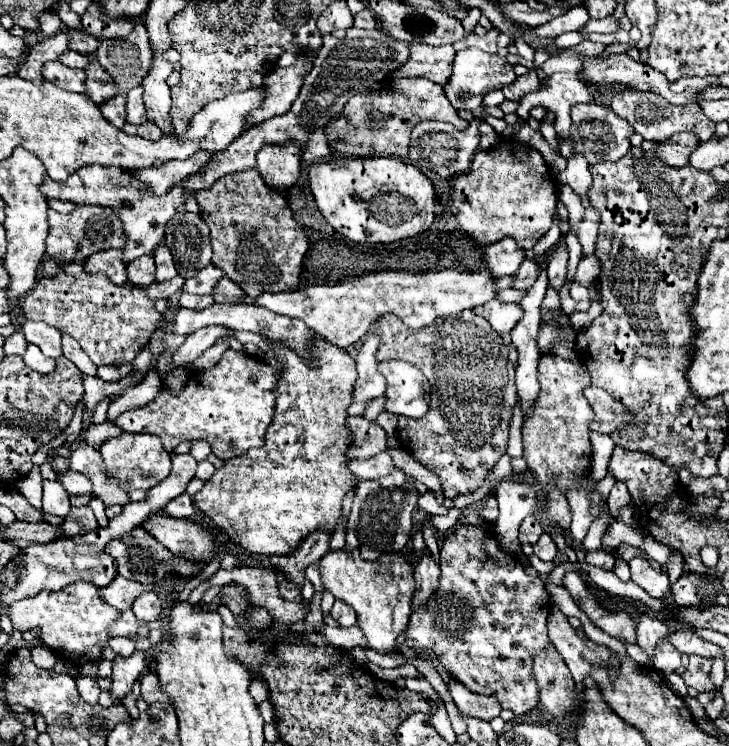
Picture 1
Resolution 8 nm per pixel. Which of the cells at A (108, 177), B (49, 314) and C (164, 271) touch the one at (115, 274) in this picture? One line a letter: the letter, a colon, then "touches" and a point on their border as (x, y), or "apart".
A: touches (122, 257)
B: touches (105, 275)
C: apart

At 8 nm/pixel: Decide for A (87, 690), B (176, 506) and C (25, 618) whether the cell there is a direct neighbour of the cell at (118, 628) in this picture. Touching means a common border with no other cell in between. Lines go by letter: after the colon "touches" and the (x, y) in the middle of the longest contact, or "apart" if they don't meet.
A: apart
B: apart
C: touches (110, 623)

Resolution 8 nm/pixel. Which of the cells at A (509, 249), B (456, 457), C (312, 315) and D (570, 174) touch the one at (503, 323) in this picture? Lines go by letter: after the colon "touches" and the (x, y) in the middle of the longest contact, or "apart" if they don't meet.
A: apart
B: touches (486, 321)
C: touches (483, 302)
D: apart

